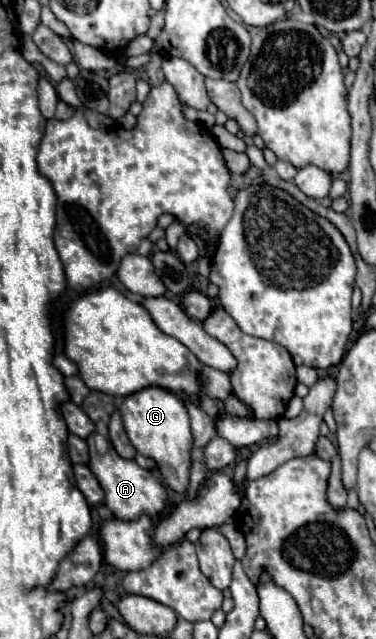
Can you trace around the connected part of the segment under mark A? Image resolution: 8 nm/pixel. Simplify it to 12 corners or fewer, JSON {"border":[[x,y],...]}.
{"border":[[88,436],[88,468],[116,518],[160,516],[168,498],[150,470]]}

